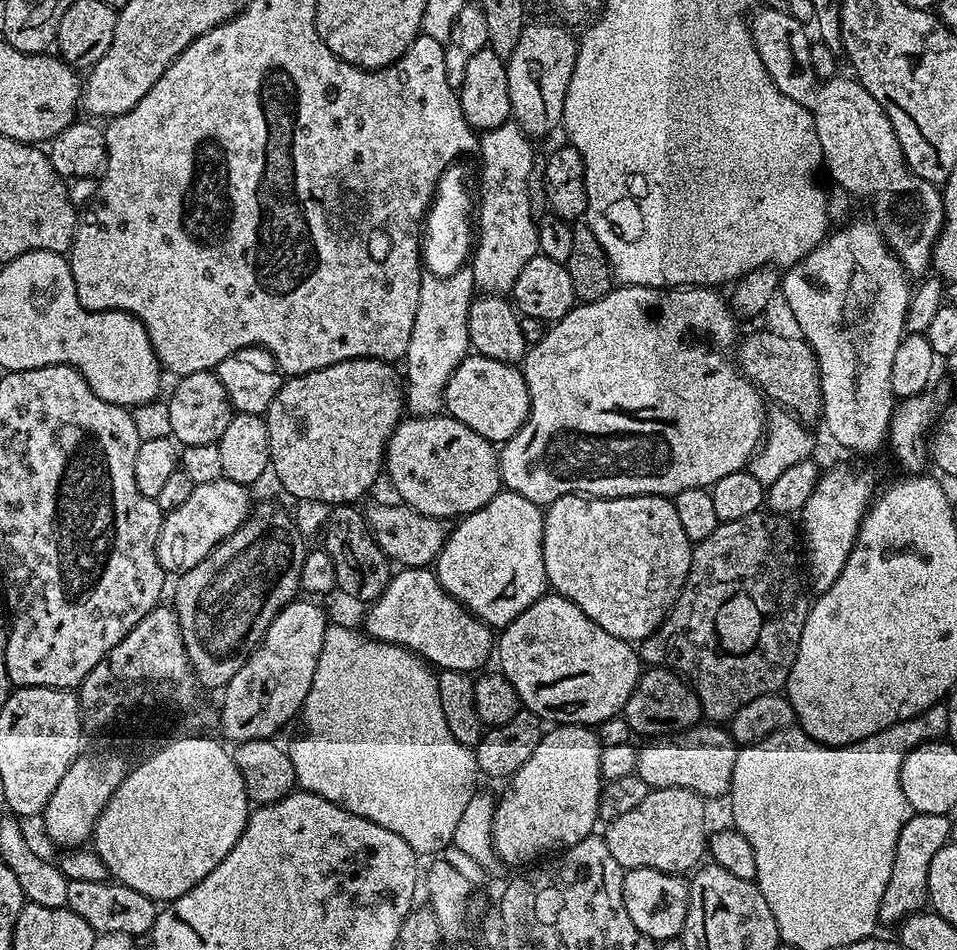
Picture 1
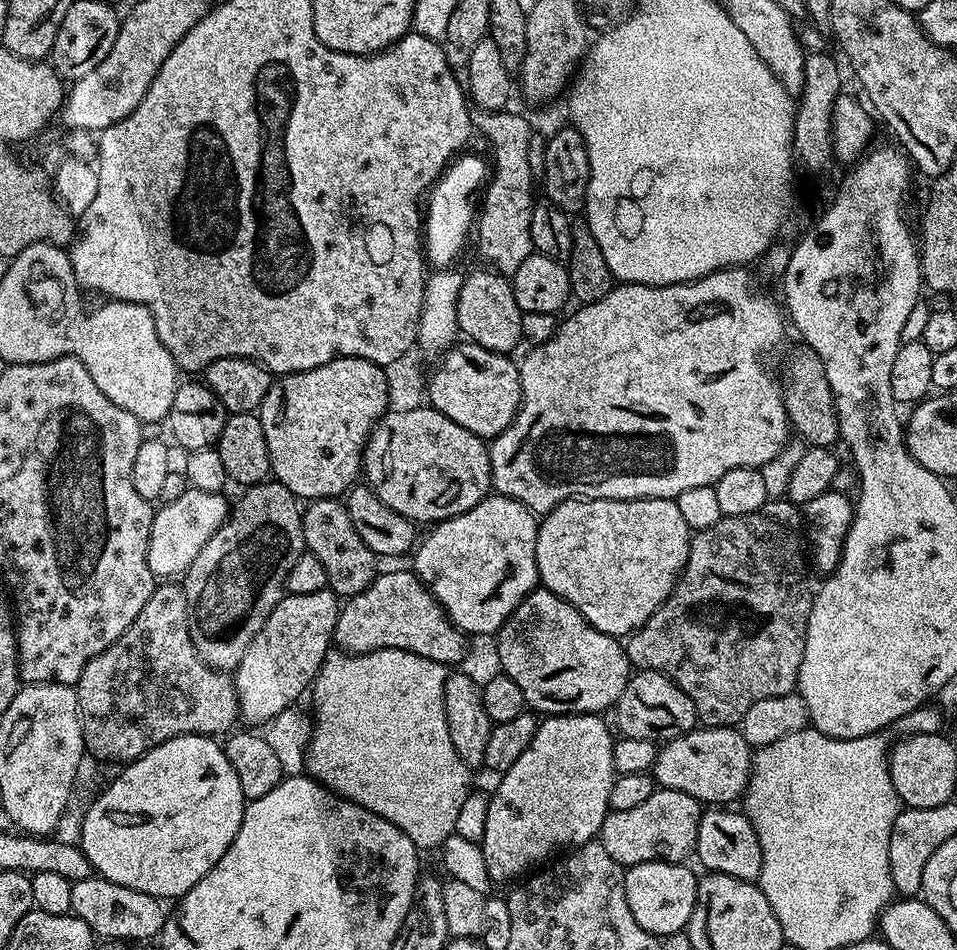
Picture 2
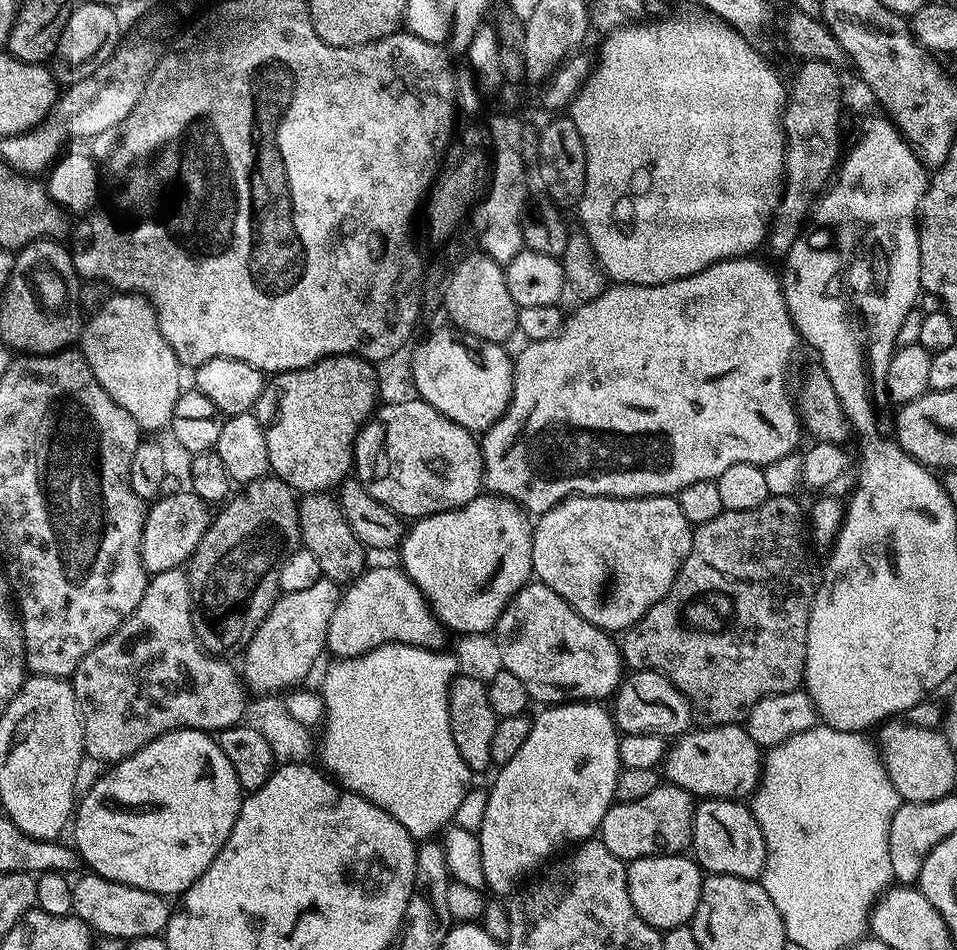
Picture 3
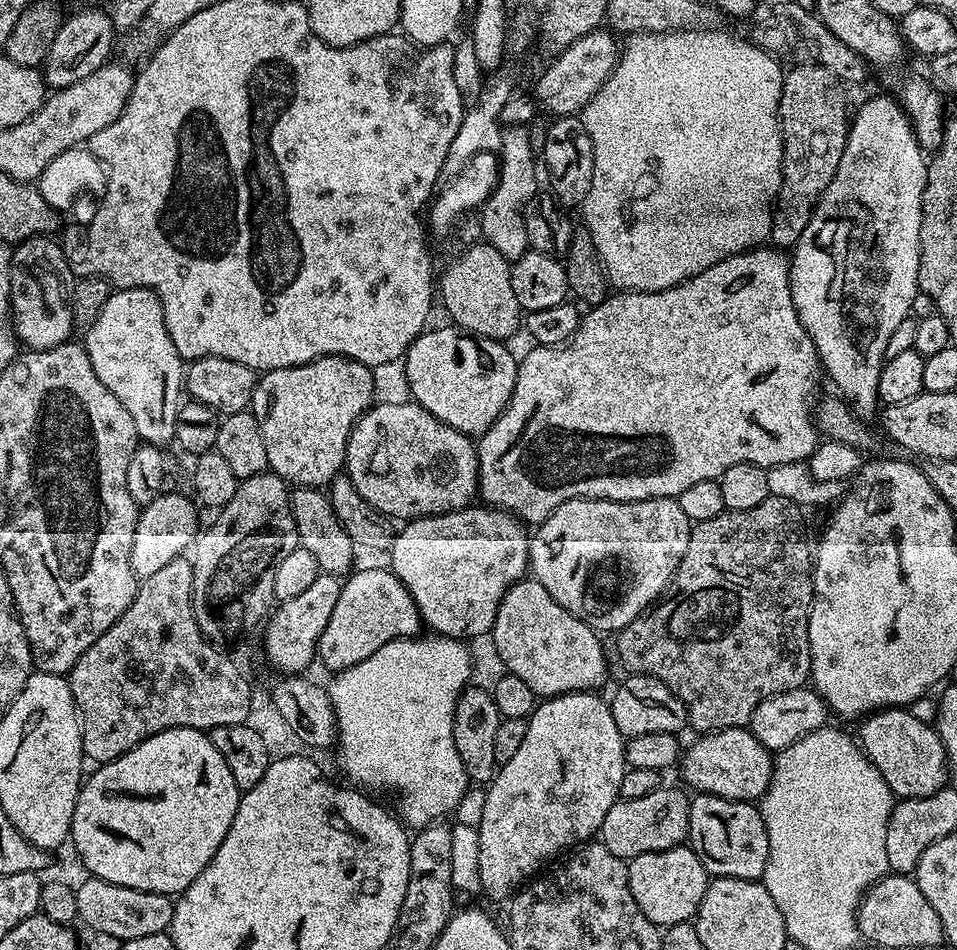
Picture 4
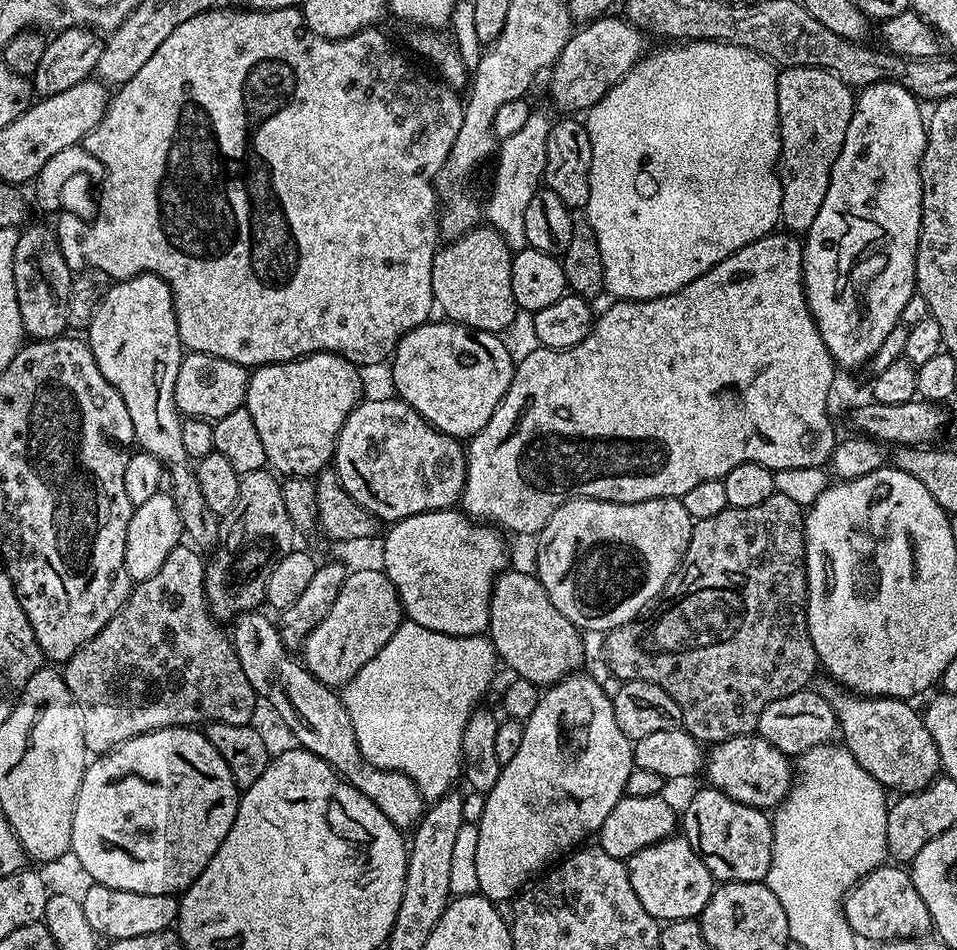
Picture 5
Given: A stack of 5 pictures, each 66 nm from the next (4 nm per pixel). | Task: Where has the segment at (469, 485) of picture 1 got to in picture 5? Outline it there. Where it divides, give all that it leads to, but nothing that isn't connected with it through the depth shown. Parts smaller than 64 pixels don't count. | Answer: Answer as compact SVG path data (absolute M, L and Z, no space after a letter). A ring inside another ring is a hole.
M393 398L386 402L370 402L361 399L346 418L338 434L334 471L346 494L354 498L377 521L395 522L405 520L423 512L443 512L464 495L464 471L468 465L466 448L459 439L438 431L427 420L423 420L404 400Z

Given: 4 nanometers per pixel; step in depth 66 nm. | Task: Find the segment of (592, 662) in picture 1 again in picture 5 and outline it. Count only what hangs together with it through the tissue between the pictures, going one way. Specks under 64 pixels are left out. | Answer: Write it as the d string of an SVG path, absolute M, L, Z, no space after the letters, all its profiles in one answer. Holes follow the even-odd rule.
M501 572L492 587L486 635L503 667L505 664L519 679L529 680L537 686L557 684L565 676L573 675L584 660L581 629L575 628L558 611L542 582L530 573Z

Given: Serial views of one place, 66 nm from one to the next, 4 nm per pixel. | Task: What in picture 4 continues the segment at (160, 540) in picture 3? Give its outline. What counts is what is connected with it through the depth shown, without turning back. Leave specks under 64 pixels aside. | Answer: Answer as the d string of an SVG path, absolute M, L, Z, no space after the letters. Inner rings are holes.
M179 491L165 492L154 498L154 502L145 504L139 509L134 530L134 546L130 546L130 566L137 578L162 570L166 562L174 562L174 558L185 555L195 541L198 535L197 505L187 495L186 497L180 495Z

